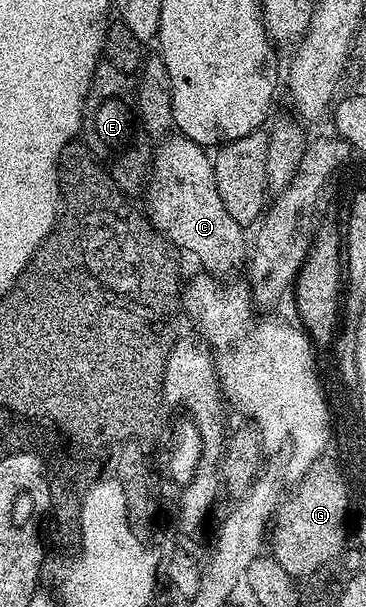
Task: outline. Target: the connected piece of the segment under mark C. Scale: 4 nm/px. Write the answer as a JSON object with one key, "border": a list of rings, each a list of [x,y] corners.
{"border":[[[179,140],[164,145],[145,198],[145,216],[154,229],[176,249],[184,254],[192,253],[203,264],[200,266],[204,272],[231,279],[239,268],[244,268],[249,257],[249,241],[243,238],[244,226],[231,218],[229,211],[225,211],[225,203],[221,203],[221,195],[217,195],[213,157],[204,146]]]}

